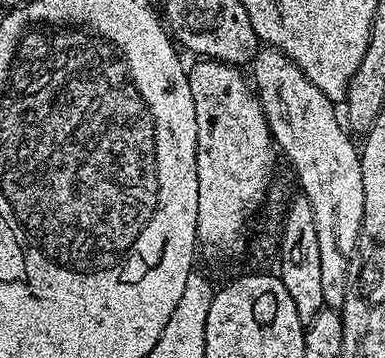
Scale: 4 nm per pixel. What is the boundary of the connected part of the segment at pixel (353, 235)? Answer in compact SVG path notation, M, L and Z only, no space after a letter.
M266 46L254 57L253 68L252 84L262 104L266 122L272 129L273 143L281 155L283 152L290 159L290 164L298 175L298 184L302 187L299 188L301 195L306 196L308 202L312 202L312 214L316 218L316 239L320 245L320 283L324 289L324 305L341 309L346 297L350 261L358 250L360 222L364 218L362 157L356 144L350 141L351 133L344 127L339 109L338 112L334 109L337 108L335 101L328 99L320 90L320 86L312 86L304 70L296 66L292 58L288 58L277 48Z

